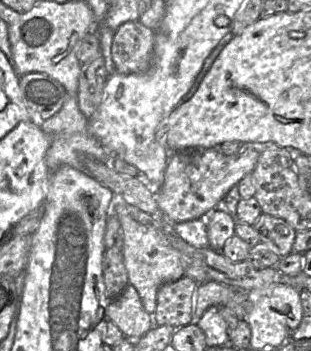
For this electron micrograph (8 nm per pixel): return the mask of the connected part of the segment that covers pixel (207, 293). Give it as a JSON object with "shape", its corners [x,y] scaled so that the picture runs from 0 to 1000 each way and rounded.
{"shape":[[[688,801],[637,809],[611,923],[637,926],[637,917],[672,875],[717,872],[746,843],[756,823],[775,821],[752,821],[743,812]]]}

